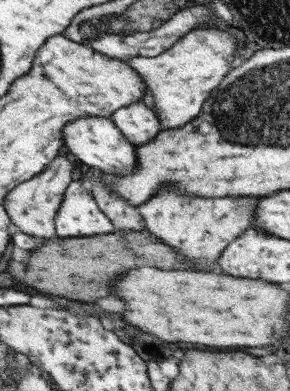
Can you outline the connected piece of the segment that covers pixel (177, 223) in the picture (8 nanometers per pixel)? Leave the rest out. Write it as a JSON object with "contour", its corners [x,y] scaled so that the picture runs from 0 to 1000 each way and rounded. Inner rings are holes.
{"contour":[[[555,478],[534,501],[472,527],[472,537],[493,555],[497,583],[538,611],[590,632],[628,660],[628,668],[648,675],[652,691],[728,693],[745,688],[734,685],[734,675],[759,645],[869,573],[886,506],[886,501],[817,501],[817,506],[707,509],[686,501],[638,501],[638,494],[621,494],[597,478]]]}

